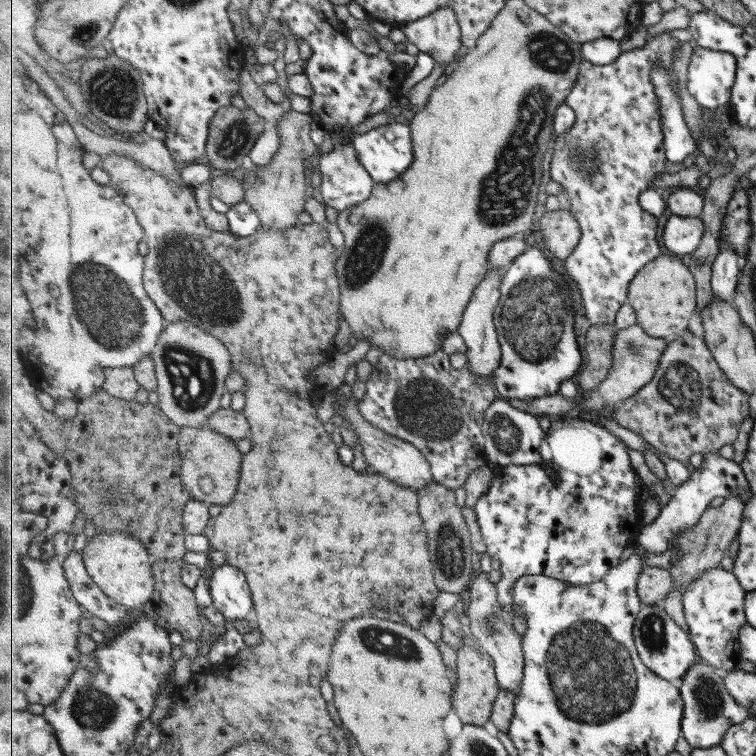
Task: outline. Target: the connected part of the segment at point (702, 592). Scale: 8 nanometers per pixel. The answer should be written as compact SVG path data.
M720 564L699 574L682 593L686 624L689 636L696 644L698 657L724 673L739 668L742 661L740 634L741 627L748 624L747 594L747 589L741 586L741 580L733 574L733 570L725 570Z

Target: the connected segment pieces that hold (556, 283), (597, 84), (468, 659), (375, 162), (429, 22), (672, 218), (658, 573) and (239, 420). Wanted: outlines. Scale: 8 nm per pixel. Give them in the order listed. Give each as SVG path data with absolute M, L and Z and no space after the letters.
M528 247L507 268L494 316L503 360L493 371L492 380L500 398L535 400L557 394L561 382L581 370L583 352L575 338L575 314L571 308L565 314L565 300L571 298L571 292L563 277L555 272L541 247Z
M663 32L658 36L654 36L652 40L646 42L647 44L643 47L625 51L624 54L619 56L619 59L612 64L605 66L598 66L592 64L589 60L584 60L580 69L580 76L577 78L575 86L572 88L571 95L568 97L568 104L576 112L577 121L575 125L570 129L569 135L557 135L554 144L553 166L550 166L551 179L558 182L563 190L559 195L560 202L562 203L561 209L568 209L575 220L581 224L581 230L583 230L583 236L581 242L577 245L573 254L566 260L568 277L570 277L575 283L579 284L581 288L581 296L583 296L583 306L585 306L586 318L590 321L591 325L597 324L614 324L616 322L617 314L620 308L628 302L629 298L629 285L631 285L633 278L647 266L647 264L653 262L655 258L663 254L661 250L661 244L659 244L659 218L649 214L641 204L639 204L639 196L647 190L655 189L655 178L659 178L661 174L667 172L667 155L665 150L665 134L663 125L663 115L661 115L661 100L657 95L657 88L653 83L654 67L660 67L666 69L673 82L673 90L677 90L677 76L675 76L674 59L676 58L677 48L681 46L682 42L679 42L671 32Z
M462 645L458 648L457 670L454 674L456 683L453 704L463 724L490 726L494 703L501 692L493 658L485 650Z
M389 122L354 138L357 157L378 183L391 183L405 175L415 160L412 128L401 122Z
M442 9L402 27L409 42L419 51L427 52L447 68L453 66L461 50L462 29L452 9Z
M671 214L664 224L663 244L677 256L686 258L700 247L706 226L700 217Z
M645 563L637 581L637 592L643 605L661 605L671 590L673 574L665 568L655 568Z
M221 408L211 415L207 426L213 427L213 431L232 438L234 441L251 437L251 425L244 411Z

